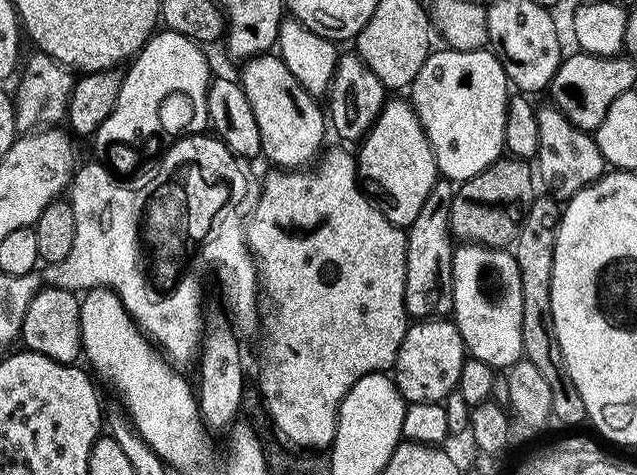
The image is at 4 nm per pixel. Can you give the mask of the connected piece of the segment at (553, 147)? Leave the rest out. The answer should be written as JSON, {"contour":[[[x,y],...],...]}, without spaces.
{"contour":[[[555,106],[536,109],[537,114],[537,155],[535,157],[535,168],[545,175],[549,183],[548,195],[558,202],[568,202],[579,190],[583,190],[588,184],[597,183],[597,179],[604,176],[607,165],[603,154],[599,150],[596,139],[590,133],[584,132],[582,128],[576,128],[563,113]]]}

